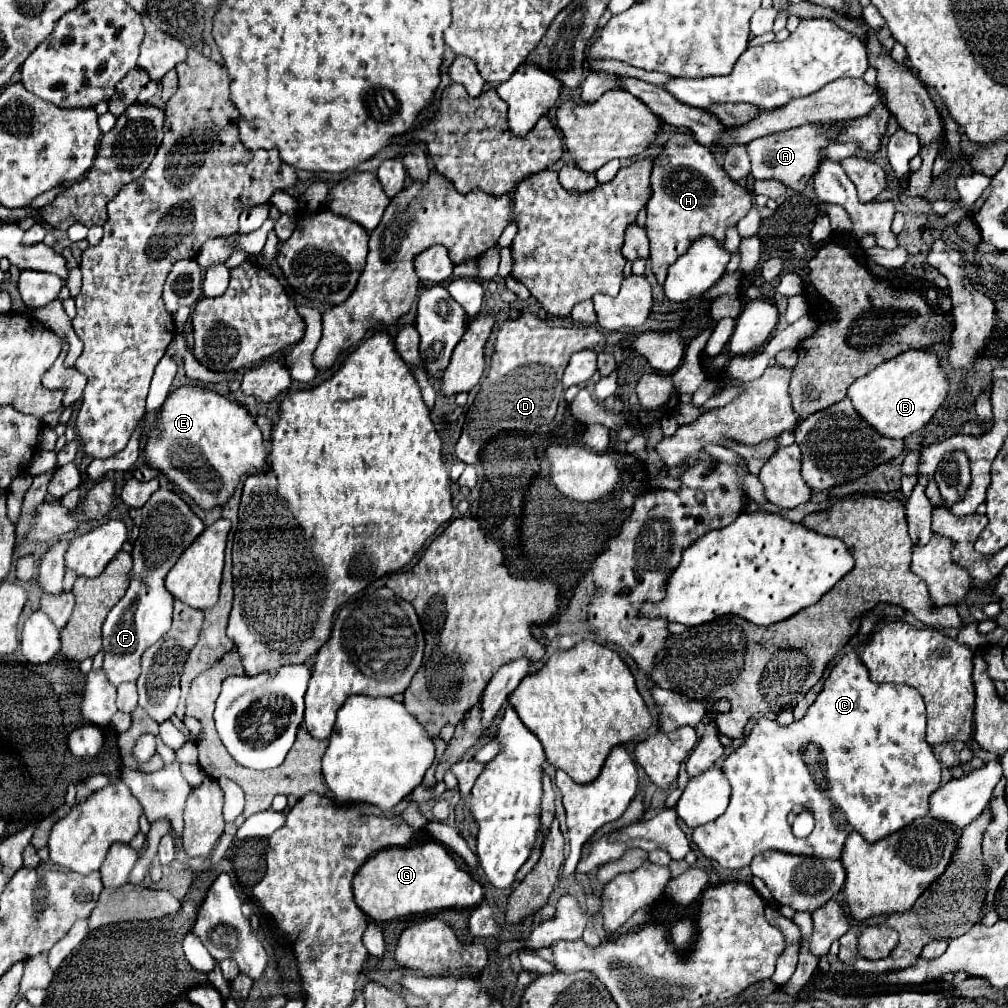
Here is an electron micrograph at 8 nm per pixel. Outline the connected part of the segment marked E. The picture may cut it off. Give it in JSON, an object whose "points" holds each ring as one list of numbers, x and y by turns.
{"points":[[185,384,175,388,163,402,155,428,143,448,145,464,167,476,171,486,187,494,199,508,223,506,241,476,265,468,267,450,261,430,243,404,237,404,215,390]]}

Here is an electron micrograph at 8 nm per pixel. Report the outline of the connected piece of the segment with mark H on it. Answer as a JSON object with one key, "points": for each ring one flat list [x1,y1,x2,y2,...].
{"points":[[675,132,663,144,651,170,651,198,645,206,645,230,651,240,651,270,659,284,665,282,667,268,703,234,717,240,725,238,729,224,739,222,751,210,751,194,737,182,729,180,725,170,711,158,691,132]]}

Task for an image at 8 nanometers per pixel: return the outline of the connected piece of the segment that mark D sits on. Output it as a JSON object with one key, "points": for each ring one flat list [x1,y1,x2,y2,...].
{"points":[[531,312,521,314,517,320,507,320,497,332,489,374,465,416,461,438,455,446,457,458,465,464,475,464,481,446,499,430,511,428,533,432,553,420,563,394,561,376,569,356,579,350,593,348,599,342,603,342,603,334,597,326,547,326]]}

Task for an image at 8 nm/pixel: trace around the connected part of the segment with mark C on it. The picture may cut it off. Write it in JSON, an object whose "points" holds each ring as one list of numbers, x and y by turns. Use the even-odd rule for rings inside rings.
{"points":[[849,652,841,658,841,662,833,668,833,672,829,674,827,682,825,682,825,688,821,690,819,698,809,706,807,714,803,716,803,720,799,722,793,722,789,726,779,726,775,720,769,720,769,718,759,718,753,726,753,730,743,738,743,744,731,752,725,762,723,762,723,774,725,778,729,780,731,784,731,800,729,800,729,806,727,810,715,818,713,822,707,822,705,826,697,826,697,830,693,830,693,842,697,844,697,848,711,860,719,862,723,868,731,868,731,870,739,870,739,868,745,868,751,864,751,860,765,852,765,850,777,850,777,852,789,852,789,854,799,854,799,856,817,856,817,858,839,858,841,856,841,848,847,840,847,836,851,832,859,832,867,842,877,842,901,828,905,828,909,822,917,820,919,816,923,818,927,812,929,812,929,796,939,788,939,782,941,782,941,766,939,766,939,760,933,756,933,750,931,746,925,742,925,704,923,704,923,698,921,694,915,690,915,688,909,688,909,686,903,686,903,684,877,684,877,682,871,682,869,678,869,670,867,666,859,660,859,656,855,652],[793,806,805,806,813,812,813,818,815,818,815,828,813,832,807,836,807,838,797,838,793,832,791,832,791,824,787,820,787,816,791,814]]}

